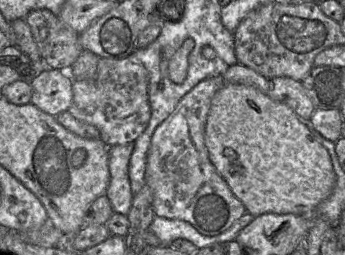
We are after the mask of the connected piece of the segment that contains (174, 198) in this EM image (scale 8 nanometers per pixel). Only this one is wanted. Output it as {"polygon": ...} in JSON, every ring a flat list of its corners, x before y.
{"polygon":[[240,63,195,85,178,102,174,111,155,129,146,159,145,181,152,192,154,215,190,223,204,235,227,230,245,212,244,204,233,194,212,164,205,145,205,126,215,93,227,83,254,86,274,100,291,107,302,120,309,120,316,107,301,81,286,76,266,77]]}

